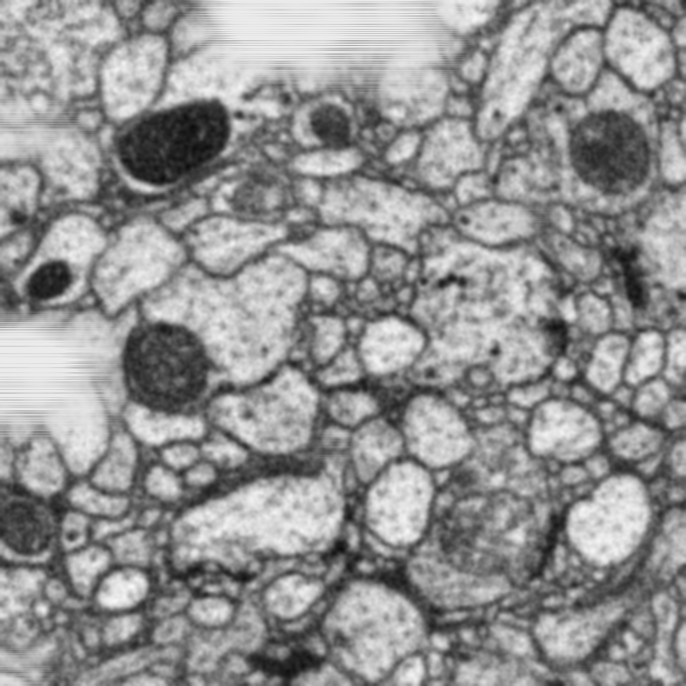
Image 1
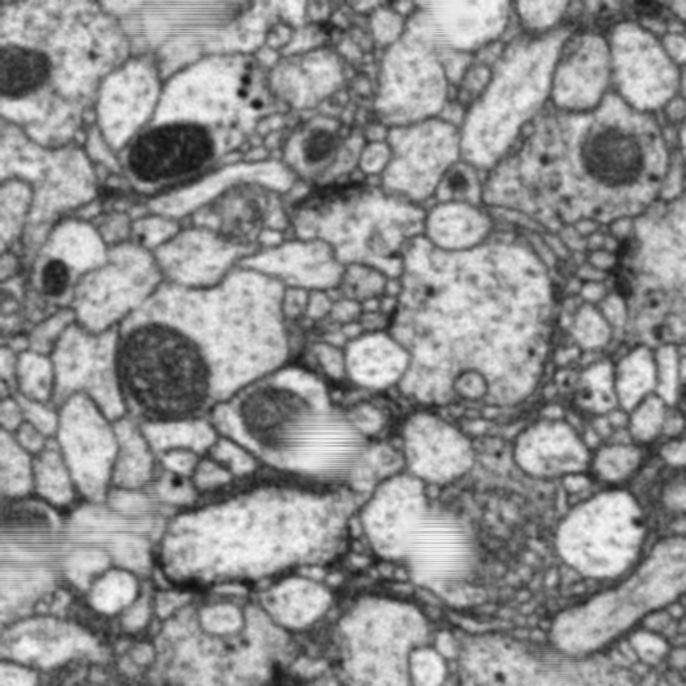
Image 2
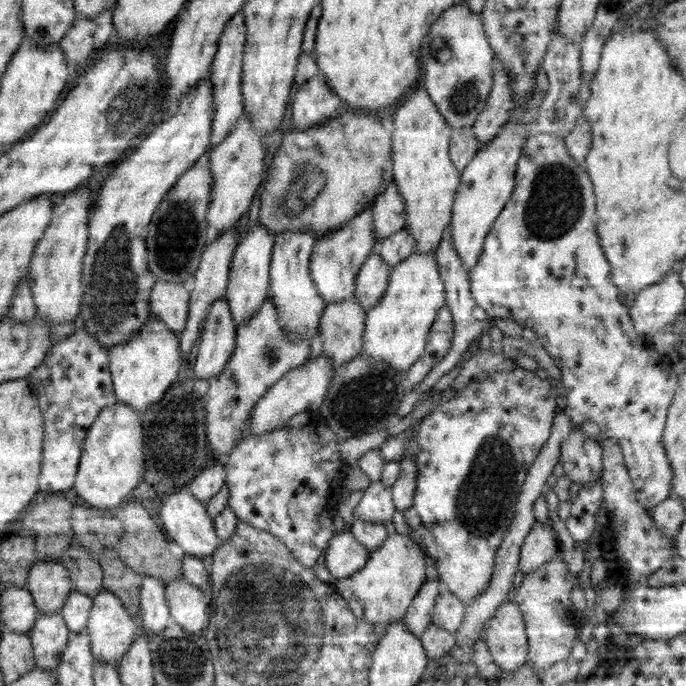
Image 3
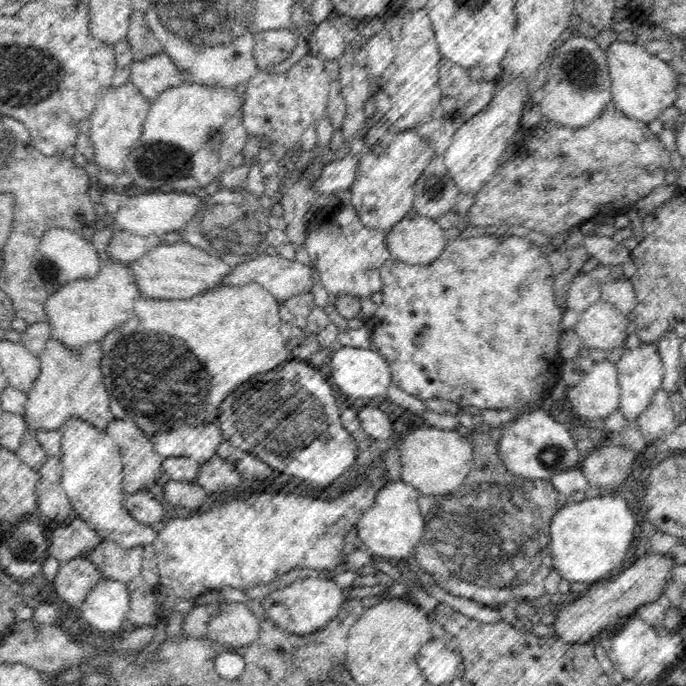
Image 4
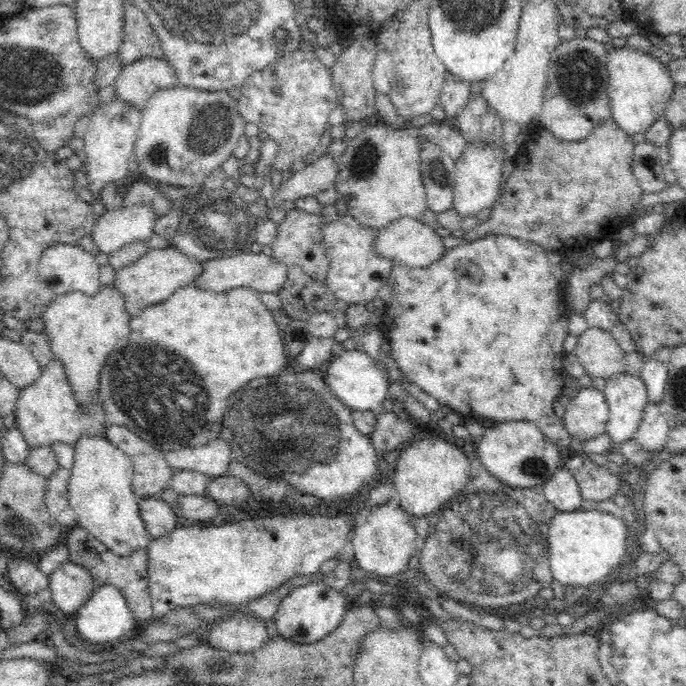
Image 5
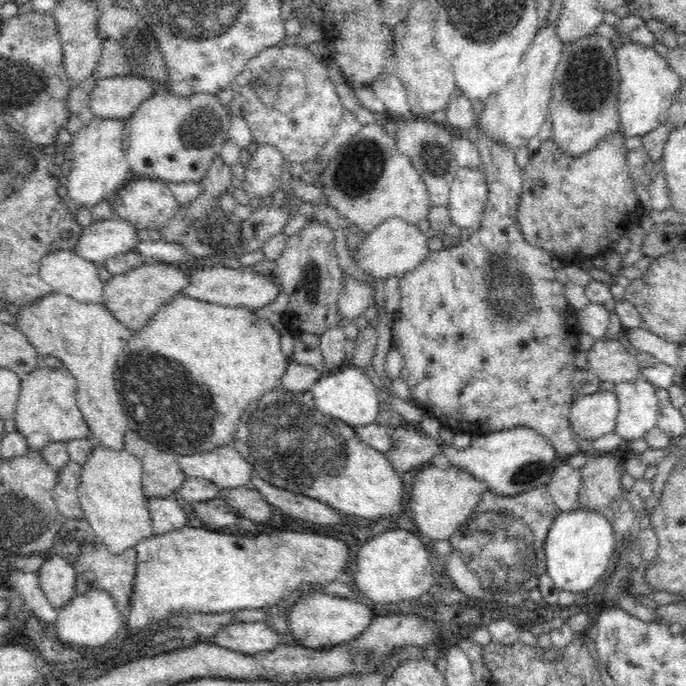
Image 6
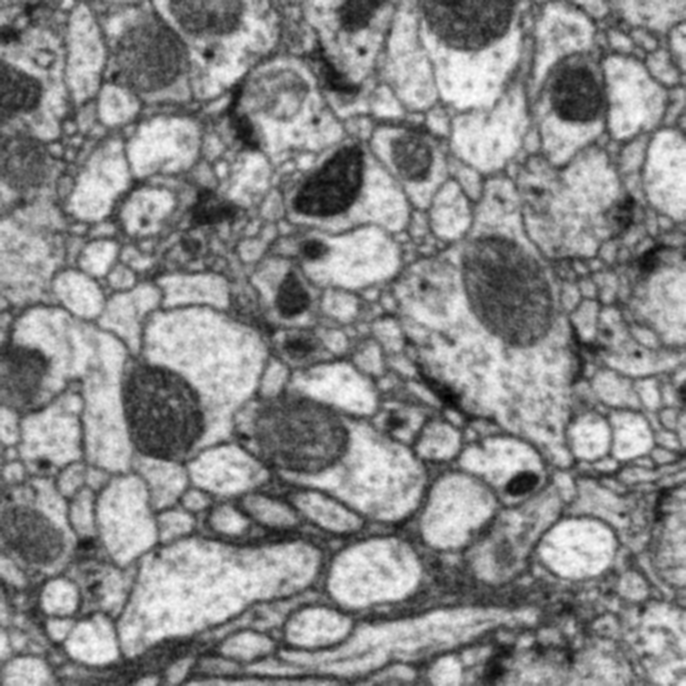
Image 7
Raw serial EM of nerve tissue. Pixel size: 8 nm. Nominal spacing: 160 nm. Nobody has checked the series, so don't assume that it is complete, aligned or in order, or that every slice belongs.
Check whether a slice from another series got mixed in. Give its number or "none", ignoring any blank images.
3

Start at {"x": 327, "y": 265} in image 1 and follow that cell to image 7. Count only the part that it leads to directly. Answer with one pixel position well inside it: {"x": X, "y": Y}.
{"x": 179, "y": 289}

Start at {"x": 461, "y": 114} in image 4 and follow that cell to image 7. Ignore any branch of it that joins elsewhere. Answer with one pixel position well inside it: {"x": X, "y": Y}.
{"x": 493, "y": 334}

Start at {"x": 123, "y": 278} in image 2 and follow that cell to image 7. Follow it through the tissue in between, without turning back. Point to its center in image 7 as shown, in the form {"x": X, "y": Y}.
{"x": 50, "y": 348}

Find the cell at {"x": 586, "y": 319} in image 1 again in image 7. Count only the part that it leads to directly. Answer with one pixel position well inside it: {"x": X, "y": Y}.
{"x": 615, "y": 389}

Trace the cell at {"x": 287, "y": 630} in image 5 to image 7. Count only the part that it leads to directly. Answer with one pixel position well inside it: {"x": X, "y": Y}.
{"x": 316, "y": 626}

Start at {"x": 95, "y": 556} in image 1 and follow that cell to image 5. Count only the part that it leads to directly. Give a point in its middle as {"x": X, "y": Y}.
{"x": 71, "y": 585}

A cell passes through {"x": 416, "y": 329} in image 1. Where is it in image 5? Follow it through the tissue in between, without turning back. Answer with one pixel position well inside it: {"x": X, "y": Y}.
{"x": 352, "y": 376}

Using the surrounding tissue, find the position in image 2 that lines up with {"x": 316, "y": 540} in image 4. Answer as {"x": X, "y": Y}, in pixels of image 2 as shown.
{"x": 314, "y": 545}

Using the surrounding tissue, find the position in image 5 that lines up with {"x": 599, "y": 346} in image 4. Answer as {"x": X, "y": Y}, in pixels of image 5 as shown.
{"x": 592, "y": 361}

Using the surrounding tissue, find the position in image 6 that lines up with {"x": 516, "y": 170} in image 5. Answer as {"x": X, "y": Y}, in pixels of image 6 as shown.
{"x": 522, "y": 167}

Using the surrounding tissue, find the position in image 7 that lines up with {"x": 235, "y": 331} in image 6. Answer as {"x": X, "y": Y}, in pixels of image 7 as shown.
{"x": 219, "y": 325}

